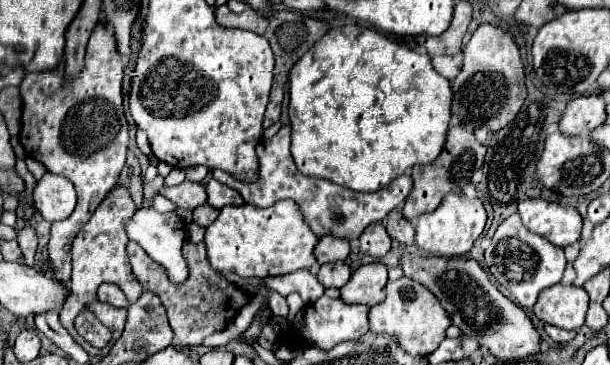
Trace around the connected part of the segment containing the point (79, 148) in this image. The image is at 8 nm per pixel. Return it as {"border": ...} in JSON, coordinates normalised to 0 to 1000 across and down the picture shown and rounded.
{"border":[[[159,68],[149,90],[149,107],[143,118],[143,151],[139,151],[139,184],[113,233],[103,222],[103,184],[97,178],[90,195],[77,200],[48,200],[31,233],[34,255],[34,364],[31,386],[41,403],[44,425],[57,441],[70,447],[80,474],[110,485],[126,523],[126,567],[116,584],[116,595],[93,605],[84,616],[84,655],[80,655],[80,710],[87,715],[90,748],[87,759],[100,775],[110,775],[116,759],[116,666],[126,644],[126,633],[146,605],[159,562],[175,540],[175,529],[185,518],[185,507],[195,490],[195,474],[205,452],[205,419],[208,419],[208,326],[202,310],[202,167],[192,151],[189,134],[189,101],[172,74]]]}

